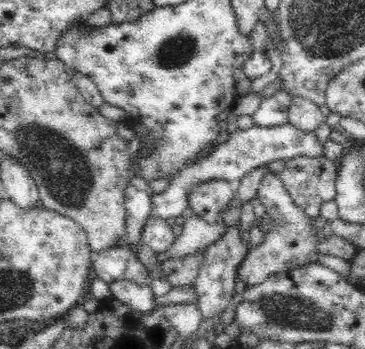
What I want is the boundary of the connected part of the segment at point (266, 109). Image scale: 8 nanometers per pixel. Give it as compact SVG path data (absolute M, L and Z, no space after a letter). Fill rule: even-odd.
M283 91L274 93L272 97L263 97L261 105L253 115L253 125L260 127L276 127L288 123L288 107L291 96Z

